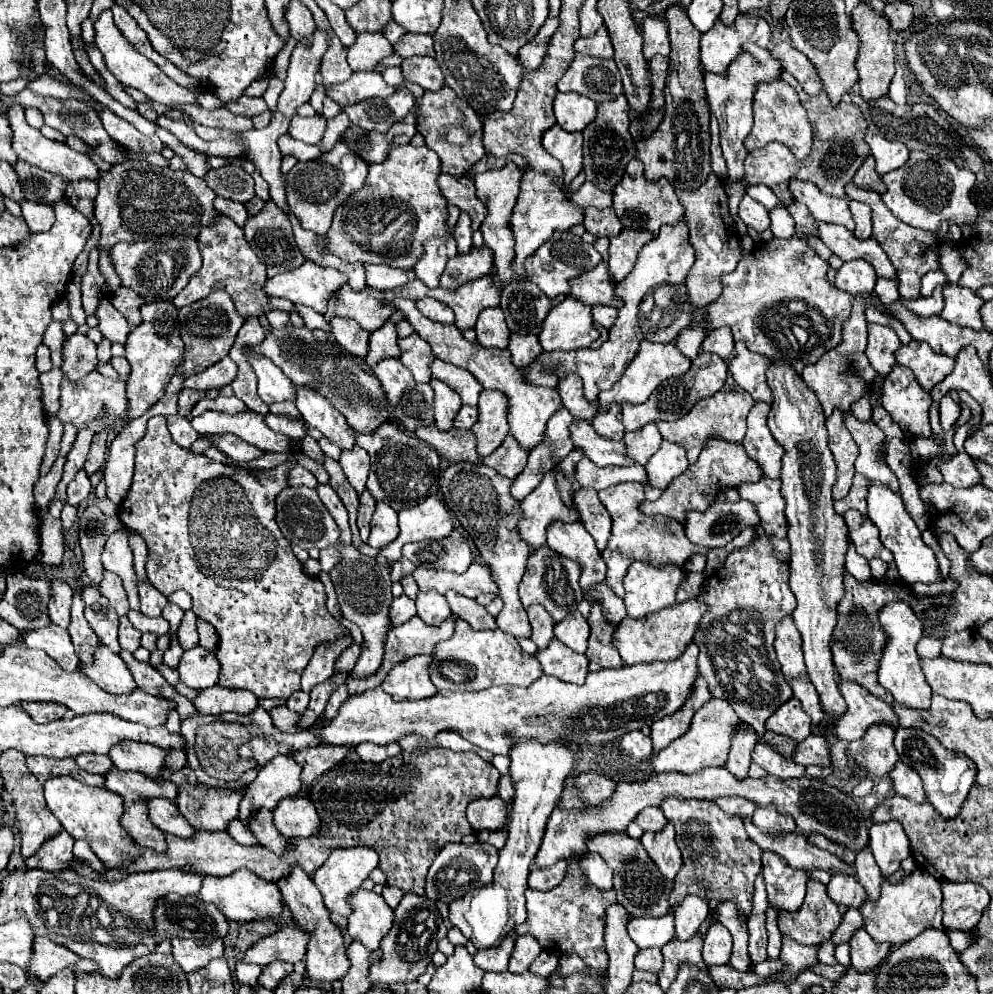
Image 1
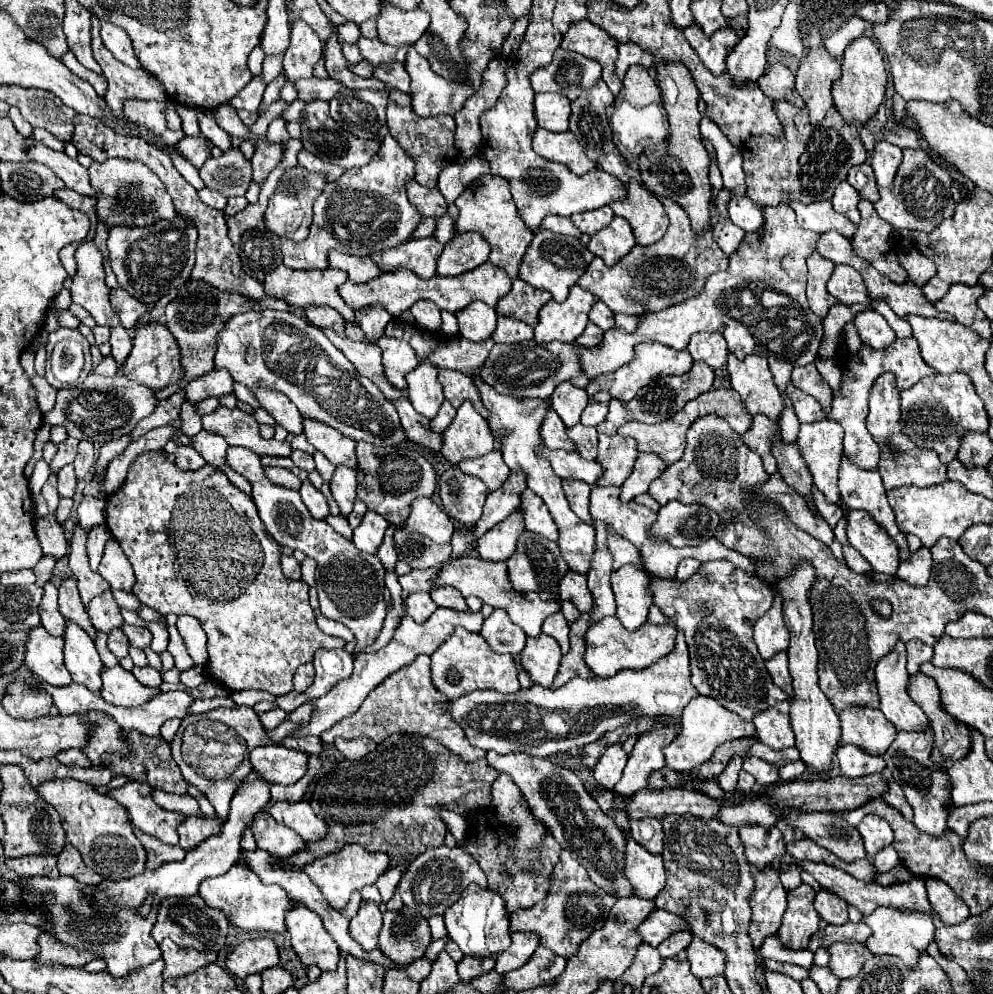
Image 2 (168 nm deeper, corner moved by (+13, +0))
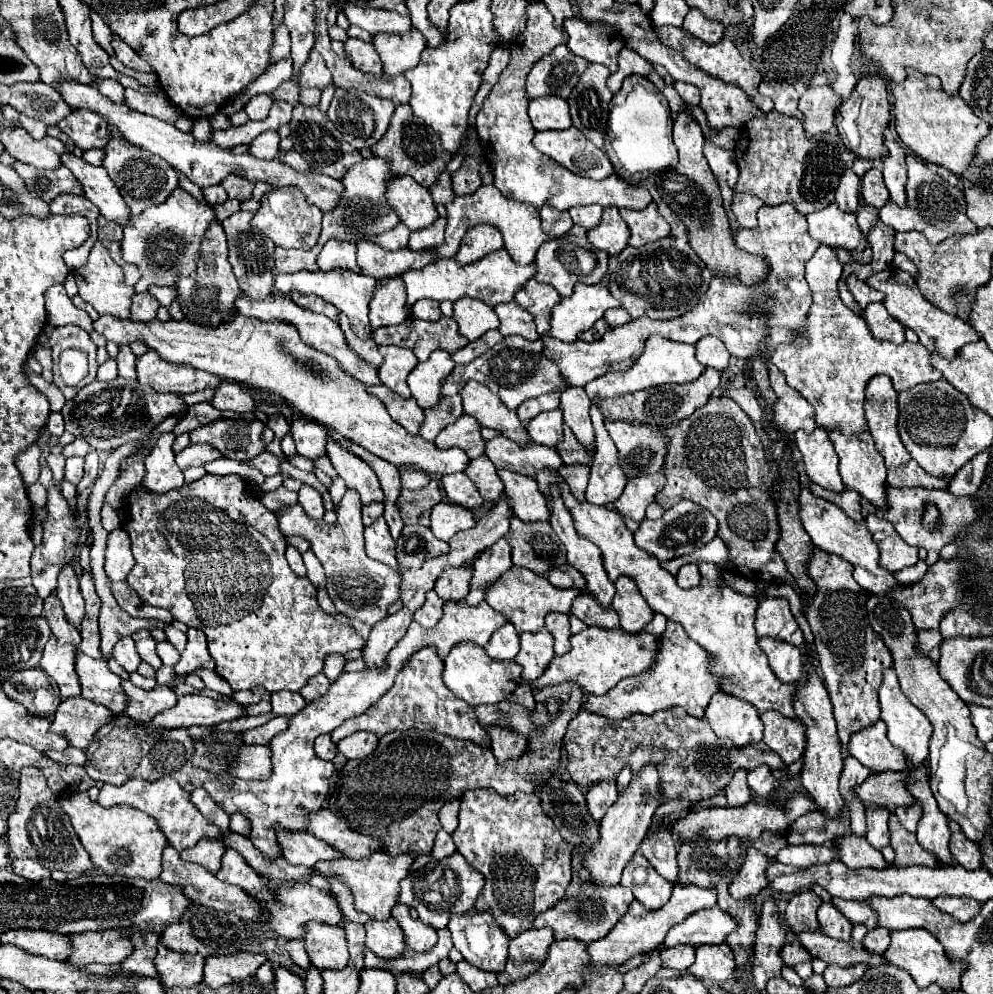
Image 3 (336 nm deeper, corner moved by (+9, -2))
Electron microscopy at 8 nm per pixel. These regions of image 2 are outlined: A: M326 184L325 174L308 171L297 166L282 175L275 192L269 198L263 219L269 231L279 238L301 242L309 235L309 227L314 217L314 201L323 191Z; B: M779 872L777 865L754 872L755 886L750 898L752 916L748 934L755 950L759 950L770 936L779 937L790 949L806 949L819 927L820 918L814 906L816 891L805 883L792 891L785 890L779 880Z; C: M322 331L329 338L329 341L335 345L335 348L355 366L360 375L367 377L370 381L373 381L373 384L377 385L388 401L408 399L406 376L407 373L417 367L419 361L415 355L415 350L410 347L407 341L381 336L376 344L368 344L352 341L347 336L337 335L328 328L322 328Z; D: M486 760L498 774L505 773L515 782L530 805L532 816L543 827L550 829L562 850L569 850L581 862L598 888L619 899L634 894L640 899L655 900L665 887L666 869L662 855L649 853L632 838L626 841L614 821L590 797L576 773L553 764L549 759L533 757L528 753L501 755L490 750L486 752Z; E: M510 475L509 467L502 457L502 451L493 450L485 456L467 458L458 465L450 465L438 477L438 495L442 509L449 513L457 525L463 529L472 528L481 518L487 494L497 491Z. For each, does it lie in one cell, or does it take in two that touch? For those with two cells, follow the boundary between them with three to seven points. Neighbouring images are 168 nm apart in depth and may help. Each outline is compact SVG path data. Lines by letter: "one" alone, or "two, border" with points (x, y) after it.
A: one
B: two, border (788, 891), (786, 893), (786, 907), (780, 918), (776, 935)
C: two, border (376, 343), (381, 351), (384, 377), (395, 388), (405, 390)
D: two, border (626, 841), (624, 844), (622, 873), (633, 893)
E: two, border (458, 465), (466, 473), (477, 476), (489, 492)

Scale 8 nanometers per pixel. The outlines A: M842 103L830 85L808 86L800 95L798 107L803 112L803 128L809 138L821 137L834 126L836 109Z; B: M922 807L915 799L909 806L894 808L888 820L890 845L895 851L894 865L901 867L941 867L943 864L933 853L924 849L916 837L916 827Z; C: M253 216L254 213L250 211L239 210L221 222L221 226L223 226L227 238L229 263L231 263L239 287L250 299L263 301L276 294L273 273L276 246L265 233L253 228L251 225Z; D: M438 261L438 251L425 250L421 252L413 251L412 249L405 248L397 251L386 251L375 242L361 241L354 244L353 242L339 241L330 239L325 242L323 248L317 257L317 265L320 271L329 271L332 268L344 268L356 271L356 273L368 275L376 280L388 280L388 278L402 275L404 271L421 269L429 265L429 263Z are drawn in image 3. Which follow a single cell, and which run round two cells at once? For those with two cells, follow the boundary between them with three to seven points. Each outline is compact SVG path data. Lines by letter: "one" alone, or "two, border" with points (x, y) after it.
A: one
B: two, border (892, 813), (896, 815), (900, 823), (907, 830), (915, 834)
C: one
D: two, border (356, 244), (356, 261), (362, 273)

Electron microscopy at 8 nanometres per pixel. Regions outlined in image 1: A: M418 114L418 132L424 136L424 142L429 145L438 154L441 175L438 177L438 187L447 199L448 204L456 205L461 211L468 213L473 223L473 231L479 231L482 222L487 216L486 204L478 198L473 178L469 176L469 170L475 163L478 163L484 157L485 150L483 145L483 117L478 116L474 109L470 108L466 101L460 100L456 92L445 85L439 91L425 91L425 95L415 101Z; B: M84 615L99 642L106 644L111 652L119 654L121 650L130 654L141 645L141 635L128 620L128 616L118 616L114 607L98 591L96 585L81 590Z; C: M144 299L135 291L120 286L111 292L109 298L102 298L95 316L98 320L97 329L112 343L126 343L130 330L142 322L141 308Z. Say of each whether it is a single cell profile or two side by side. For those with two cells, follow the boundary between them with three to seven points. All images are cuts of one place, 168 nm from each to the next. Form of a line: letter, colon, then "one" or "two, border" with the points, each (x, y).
A: two, border (441, 173), (444, 172), (456, 176), (461, 174), (468, 175)
B: two, border (119, 616), (118, 644), (121, 649)
C: two, border (109, 298), (111, 304), (123, 316), (131, 329)

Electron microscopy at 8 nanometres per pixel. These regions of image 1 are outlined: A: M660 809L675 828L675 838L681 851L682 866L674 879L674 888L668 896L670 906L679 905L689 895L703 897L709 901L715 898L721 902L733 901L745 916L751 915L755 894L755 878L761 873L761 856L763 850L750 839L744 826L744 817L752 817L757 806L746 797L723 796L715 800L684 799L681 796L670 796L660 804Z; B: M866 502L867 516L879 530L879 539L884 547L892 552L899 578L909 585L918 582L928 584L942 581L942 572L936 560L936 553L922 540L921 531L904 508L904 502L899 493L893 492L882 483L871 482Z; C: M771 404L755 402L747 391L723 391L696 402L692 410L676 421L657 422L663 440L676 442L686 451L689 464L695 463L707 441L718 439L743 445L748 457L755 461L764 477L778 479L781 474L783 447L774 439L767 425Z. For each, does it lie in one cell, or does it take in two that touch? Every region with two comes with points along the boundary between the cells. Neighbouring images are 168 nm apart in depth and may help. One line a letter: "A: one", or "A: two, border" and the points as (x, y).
A: two, border (715, 800), (714, 802), (723, 811), (731, 815), (740, 816)
B: one
C: two, border (754, 401), (746, 416), (746, 429), (741, 443)

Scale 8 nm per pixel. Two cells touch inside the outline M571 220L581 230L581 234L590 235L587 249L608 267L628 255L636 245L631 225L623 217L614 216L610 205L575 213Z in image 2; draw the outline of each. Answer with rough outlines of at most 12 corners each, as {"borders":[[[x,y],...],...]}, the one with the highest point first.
{"borders":[[[610,205],[571,216],[581,234],[593,235],[613,220]],[[613,216],[587,249],[612,267],[636,245],[631,225]]]}

